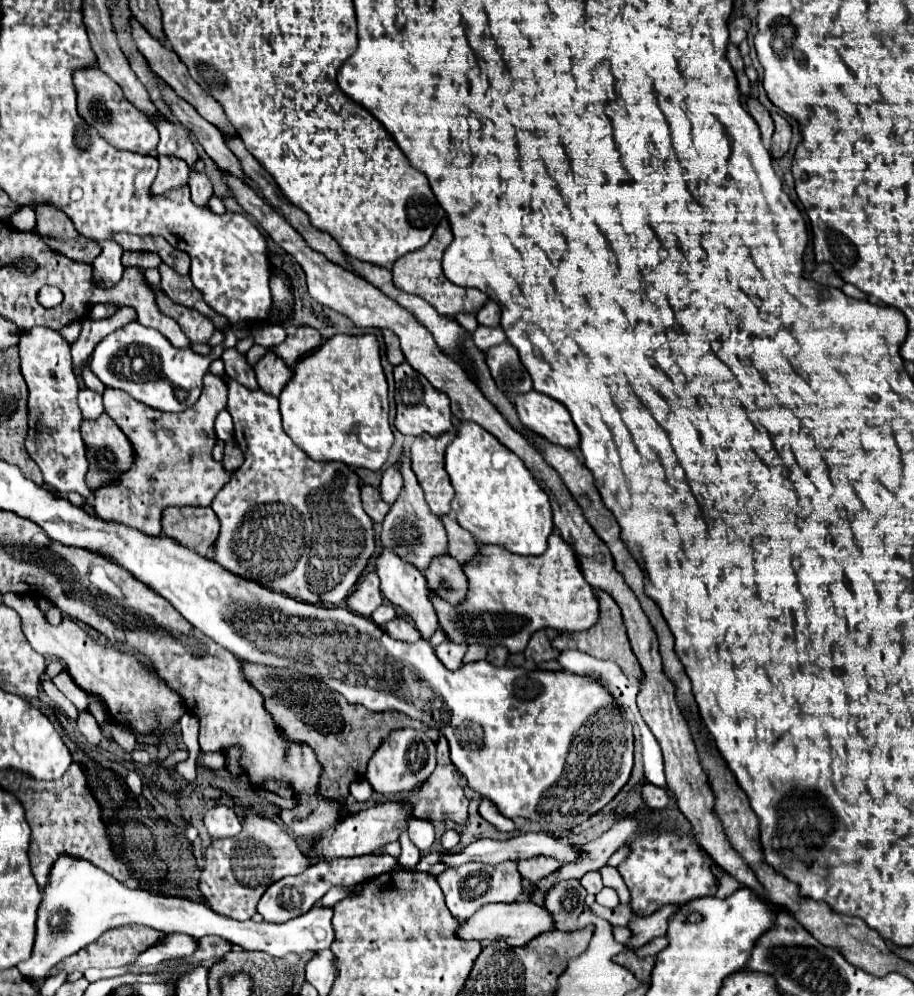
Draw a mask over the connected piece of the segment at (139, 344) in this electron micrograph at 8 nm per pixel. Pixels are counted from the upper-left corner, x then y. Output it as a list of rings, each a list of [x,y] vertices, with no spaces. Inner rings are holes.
[[[129,322],[123,328],[111,332],[95,346],[89,364],[93,374],[105,386],[125,390],[135,400],[161,412],[183,412],[191,408],[201,396],[203,376],[209,372],[211,362],[221,358],[227,348],[233,348],[237,344],[237,336],[231,328],[227,328],[223,336],[225,340],[219,346],[211,348],[207,356],[201,356],[189,348],[175,348],[161,332],[153,328],[141,326],[139,322]]]

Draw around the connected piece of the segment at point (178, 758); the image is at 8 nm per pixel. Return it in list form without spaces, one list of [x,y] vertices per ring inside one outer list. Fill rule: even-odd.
[[[177,750],[171,752],[169,756],[161,762],[161,767],[167,769],[174,769],[175,765],[188,758],[189,752],[187,750]]]

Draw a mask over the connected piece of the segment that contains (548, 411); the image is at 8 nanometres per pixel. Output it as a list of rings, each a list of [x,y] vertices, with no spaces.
[[[531,390],[515,398],[515,410],[521,424],[543,436],[547,442],[569,450],[579,446],[577,428],[573,426],[573,420],[561,402]]]

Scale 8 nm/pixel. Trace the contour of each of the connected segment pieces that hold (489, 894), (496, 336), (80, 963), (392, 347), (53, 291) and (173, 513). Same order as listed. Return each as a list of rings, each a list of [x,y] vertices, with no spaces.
[[[469,862],[459,868],[447,868],[437,876],[437,882],[443,888],[449,912],[453,912],[457,920],[471,918],[483,904],[489,902],[515,902],[515,898],[523,892],[521,874],[517,872],[517,862],[501,862],[497,866]]]
[[[479,326],[479,328],[471,334],[471,338],[473,338],[475,346],[477,346],[481,352],[487,352],[491,346],[501,344],[501,342],[507,340],[507,336],[505,336],[505,332],[501,330],[501,326],[497,326],[497,328]]]
[[[141,924],[112,928],[97,942],[69,958],[69,962],[65,962],[65,972],[85,968],[117,968],[133,964],[141,952],[157,944],[157,938],[161,938],[161,934],[163,932]]]
[[[383,330],[383,338],[385,338],[385,348],[387,348],[387,360],[389,364],[397,366],[401,364],[405,358],[403,358],[403,352],[399,348],[399,342],[397,342],[397,336],[389,330]]]
[[[44,286],[39,291],[37,299],[41,305],[50,308],[61,303],[63,300],[63,294],[56,287]]]
[[[209,506],[167,508],[163,512],[163,534],[205,556],[219,534],[219,518]]]

